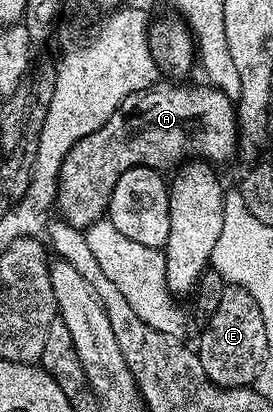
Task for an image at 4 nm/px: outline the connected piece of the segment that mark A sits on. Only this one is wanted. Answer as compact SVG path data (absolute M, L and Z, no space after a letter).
M188 82L164 83L151 84L146 90L134 90L134 94L124 99L122 106L106 118L101 128L94 130L94 134L86 134L86 138L66 154L58 174L54 205L59 219L74 228L87 229L93 220L99 220L107 213L110 194L114 194L118 178L131 168L155 168L164 174L167 168L175 169L193 153L216 166L237 155L238 133L233 100L207 82L200 82L197 88L184 84Z

